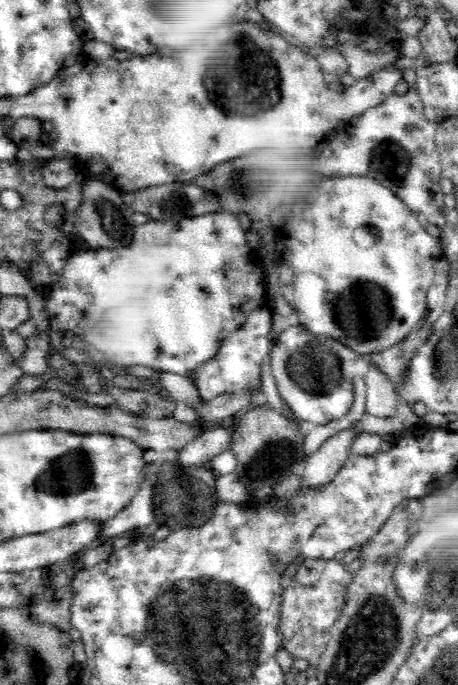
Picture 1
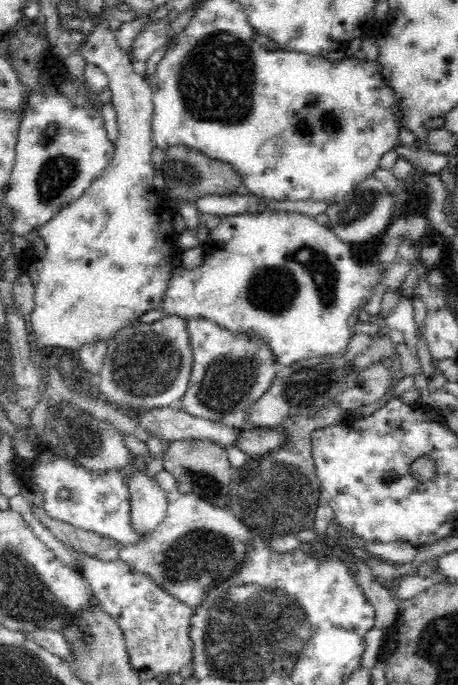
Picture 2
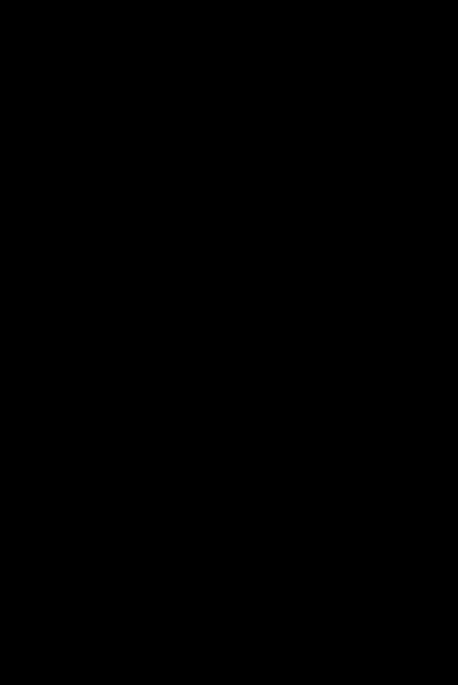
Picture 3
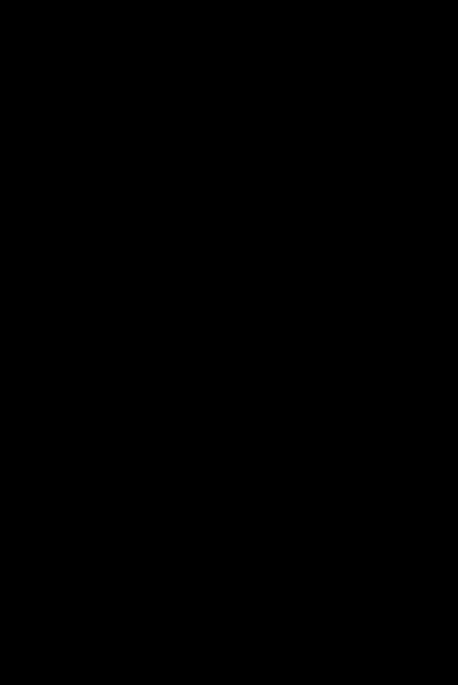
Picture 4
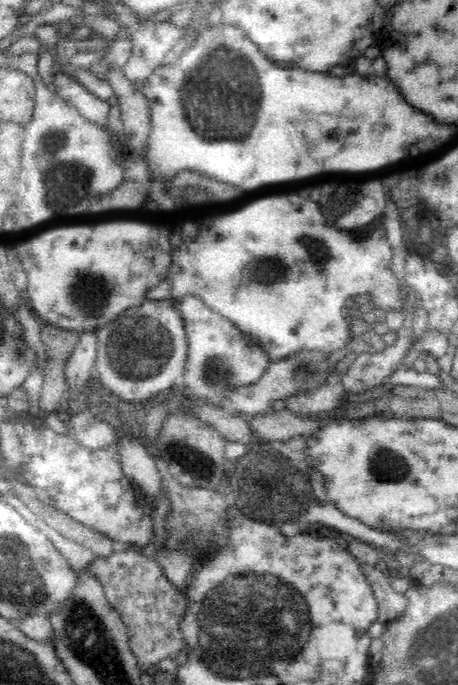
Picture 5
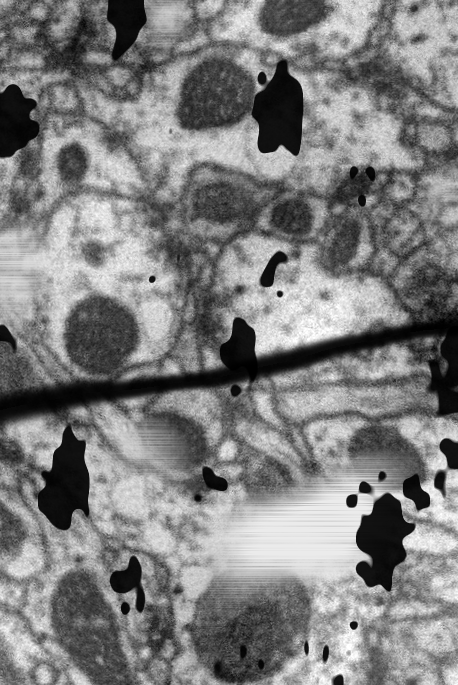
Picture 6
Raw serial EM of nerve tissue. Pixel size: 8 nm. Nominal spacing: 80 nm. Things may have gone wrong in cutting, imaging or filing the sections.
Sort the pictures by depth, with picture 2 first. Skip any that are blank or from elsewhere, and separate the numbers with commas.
2, 5, 1, 6

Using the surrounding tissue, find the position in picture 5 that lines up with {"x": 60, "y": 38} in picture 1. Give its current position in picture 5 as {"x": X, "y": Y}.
{"x": 401, "y": 53}

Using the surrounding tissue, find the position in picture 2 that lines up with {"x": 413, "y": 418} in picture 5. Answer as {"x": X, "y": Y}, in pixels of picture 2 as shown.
{"x": 415, "y": 428}

